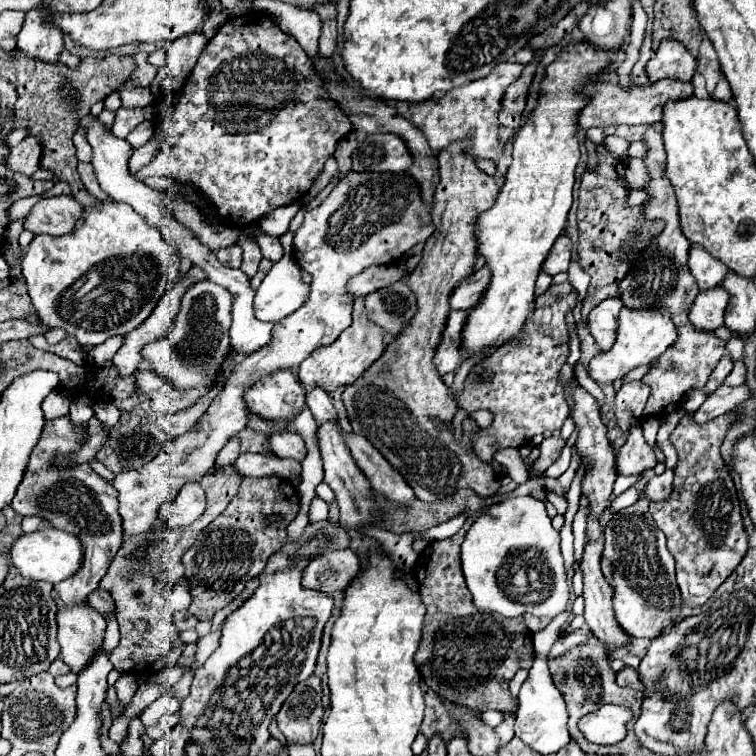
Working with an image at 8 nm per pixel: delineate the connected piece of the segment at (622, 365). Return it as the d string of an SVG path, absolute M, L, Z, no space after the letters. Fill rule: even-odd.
M623 308L619 314L619 328L617 340L609 352L601 352L597 358L591 360L591 378L599 384L609 384L623 378L637 366L651 364L659 358L677 338L675 324L671 322L671 314L665 310L627 310Z

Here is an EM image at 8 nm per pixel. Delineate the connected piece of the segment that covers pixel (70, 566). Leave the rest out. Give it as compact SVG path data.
M47 526L33 534L23 534L11 546L11 564L25 578L33 578L33 580L45 580L57 584L61 580L71 578L81 568L81 562L83 562L83 546L79 538L65 530L57 530L53 526Z

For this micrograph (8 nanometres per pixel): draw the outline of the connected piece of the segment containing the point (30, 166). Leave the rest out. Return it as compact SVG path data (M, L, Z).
M27 136L21 144L11 148L11 154L7 156L7 166L15 172L31 176L39 170L39 158L41 158L39 138Z

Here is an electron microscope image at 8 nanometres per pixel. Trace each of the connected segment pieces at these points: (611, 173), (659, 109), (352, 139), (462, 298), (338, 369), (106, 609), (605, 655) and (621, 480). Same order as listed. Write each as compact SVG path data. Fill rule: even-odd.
M601 160L597 170L585 170L579 188L579 264L591 276L589 294L583 302L583 322L587 322L587 314L605 298L619 296L619 282L627 276L629 262L633 256L633 248L647 248L653 238L657 238L665 222L663 220L647 220L643 218L643 204L629 206L629 188L625 182L627 160Z
M659 80L649 86L631 86L629 90L623 90L619 84L609 84L609 82L595 82L587 86L585 90L591 96L591 102L581 110L579 114L579 126L581 128L591 128L591 126L619 126L619 124L645 124L653 126L661 122L663 118L663 106L669 100L679 100L679 98L689 98L693 96L693 84L685 84L679 80Z
M351 132L351 134L347 134L347 138L343 142L339 142L339 146L335 150L335 160L337 160L337 166L343 174L347 174L351 168L351 154L353 154L357 144L359 144L357 136Z
M479 262L475 274L463 280L459 288L451 294L451 310L471 310L475 302L479 302L479 298L483 296L483 290L487 290L487 278L491 278L491 274L487 274L487 266Z
M353 304L353 324L343 330L343 334L329 346L315 350L299 368L299 382L307 390L311 390L311 386L319 386L323 388L327 394L335 392L337 388L345 388L349 384L353 384L381 354L383 354L383 336L385 330L381 326L375 326L369 318L367 312L363 310L361 304Z
M95 590L91 596L89 596L89 604L93 606L93 610L97 610L101 616L107 616L107 614L113 614L115 606L113 606L113 598L103 592L103 590Z
M595 638L593 642L585 642L581 646L575 646L567 652L563 652L557 658L549 660L549 670L551 676L555 678L557 690L563 694L567 708L569 708L569 734L579 742L579 746L585 752L591 752L591 742L585 740L585 736L577 730L577 722L579 718L583 718L585 712L595 712L599 710L603 704L619 704L619 706L627 706L631 708L635 714L639 714L641 704L643 704L643 694L631 688L621 688L615 682L615 672L611 668L609 662L609 652L603 646L603 642L599 642L599 638ZM603 674L603 676L597 676Z
M641 474L632 476L618 476L613 485L614 490L611 495L610 501L612 501L616 496L634 485L641 477Z

